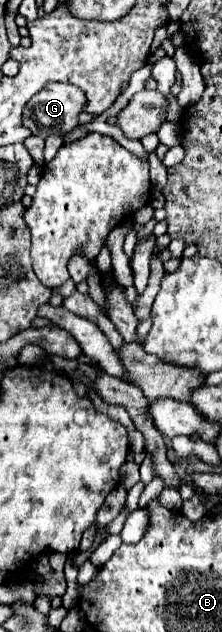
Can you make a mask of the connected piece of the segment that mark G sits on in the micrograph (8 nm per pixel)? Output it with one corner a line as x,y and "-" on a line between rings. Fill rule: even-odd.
52,82
44,86
24,106
24,126
40,138
66,136
78,126
78,114
84,106
84,92
72,84

